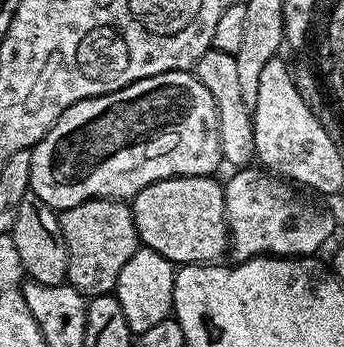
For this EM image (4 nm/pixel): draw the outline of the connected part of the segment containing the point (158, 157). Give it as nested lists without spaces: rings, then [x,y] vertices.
[[[172,70],[131,82],[122,90],[71,104],[32,149],[29,189],[55,211],[75,208],[88,198],[131,200],[143,188],[164,178],[209,176],[223,159],[215,100],[189,70]]]

